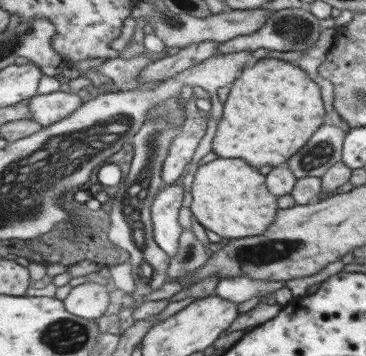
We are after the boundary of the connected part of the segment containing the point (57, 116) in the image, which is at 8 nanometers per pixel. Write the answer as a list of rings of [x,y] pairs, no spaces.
[[[61,91],[49,94],[38,94],[30,99],[30,110],[35,121],[44,126],[69,117],[83,105],[85,97],[81,92]]]

